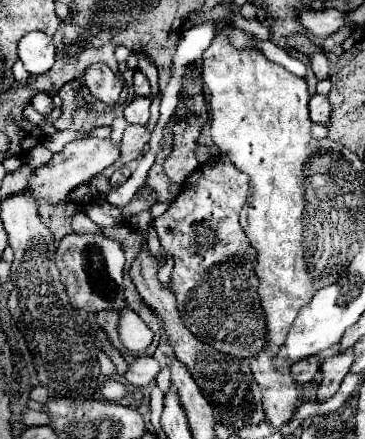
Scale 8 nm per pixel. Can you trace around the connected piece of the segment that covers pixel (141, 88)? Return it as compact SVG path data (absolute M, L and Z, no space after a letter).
M135 69L135 79L133 79L133 83L135 83L135 93L137 93L137 95L147 97L147 95L151 93L151 89L149 89L149 79L147 79L139 69Z

